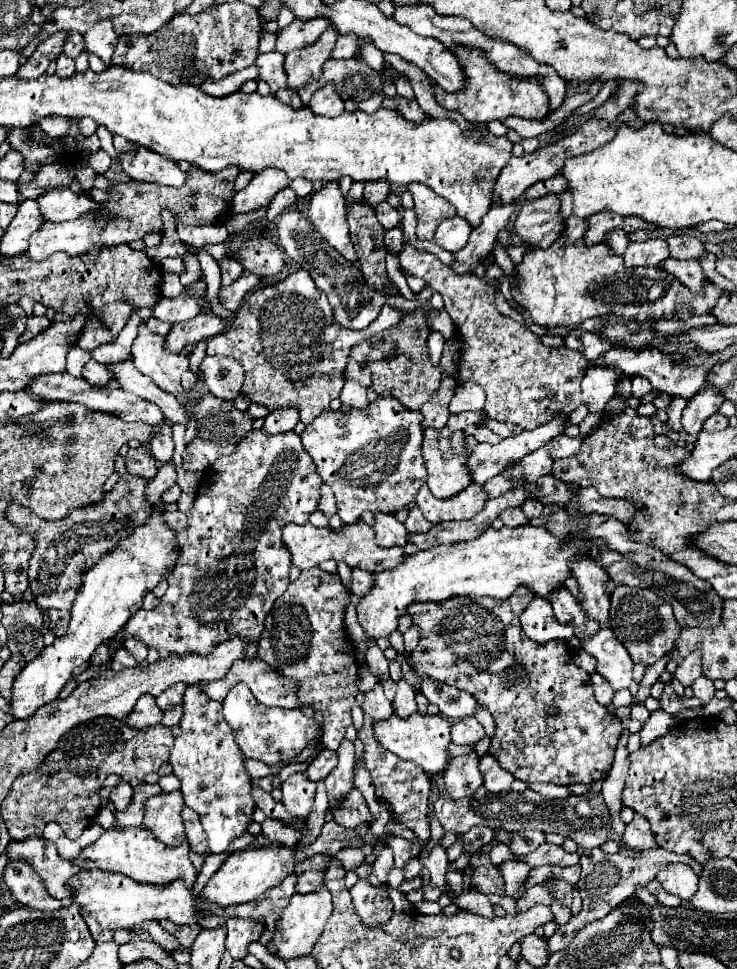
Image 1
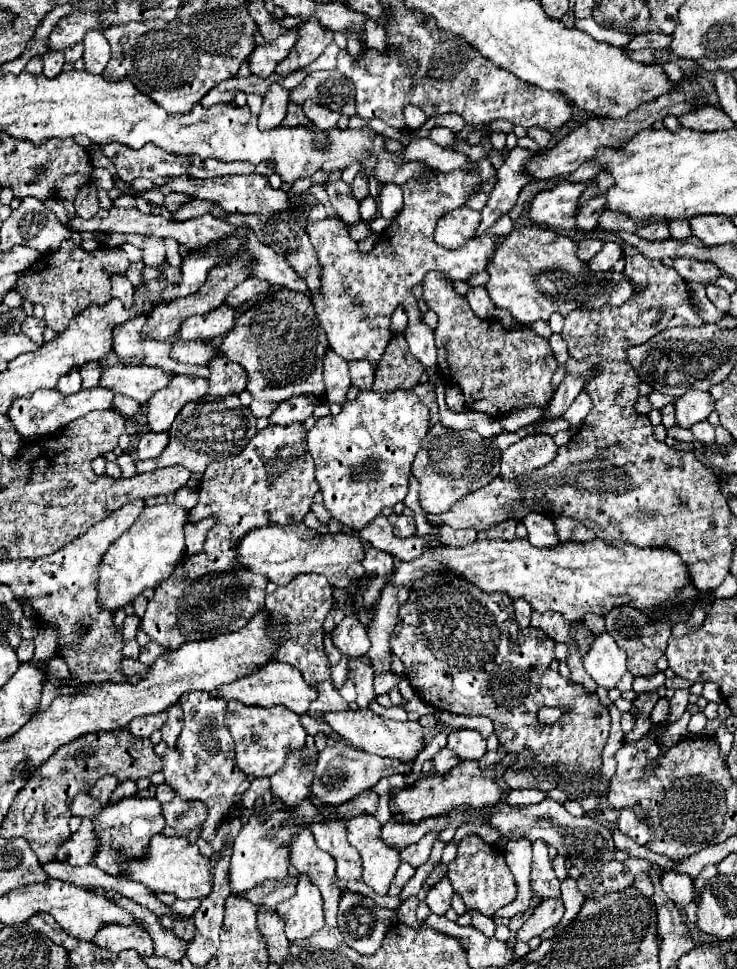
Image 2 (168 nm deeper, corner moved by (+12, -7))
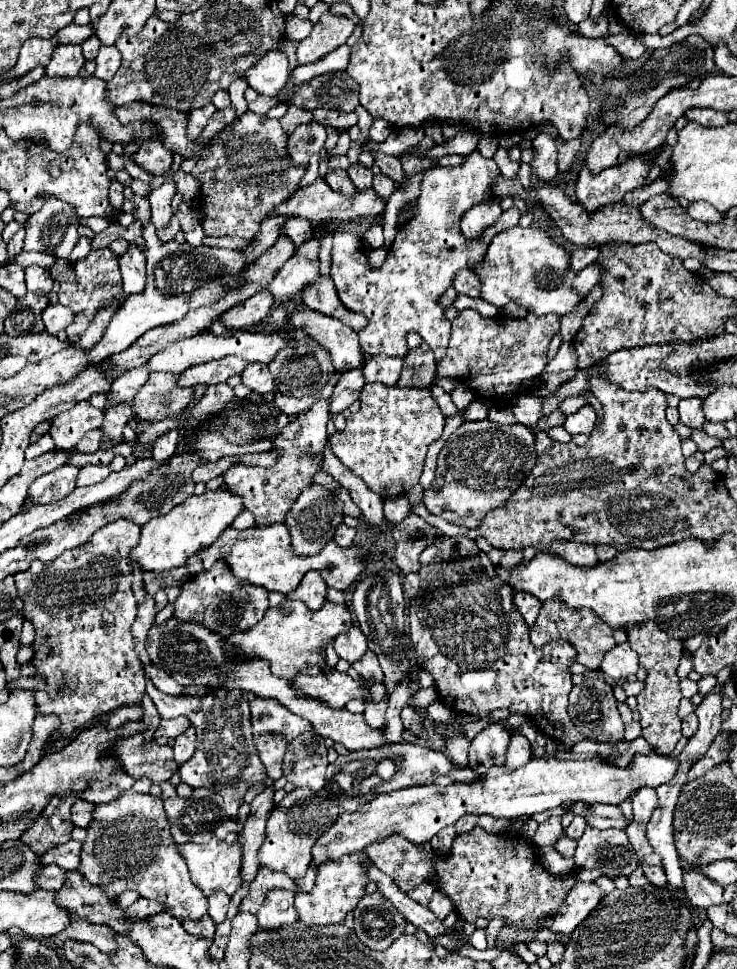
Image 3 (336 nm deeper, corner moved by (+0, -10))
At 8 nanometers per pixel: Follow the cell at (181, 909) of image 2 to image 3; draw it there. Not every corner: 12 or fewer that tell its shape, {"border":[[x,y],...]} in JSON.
{"border":[[138,899],[126,908],[126,919],[137,921],[164,912],[161,903]]}

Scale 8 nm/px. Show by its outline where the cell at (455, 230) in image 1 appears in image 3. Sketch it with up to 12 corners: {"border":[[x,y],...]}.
{"border":[[497,199],[471,207],[461,219],[467,239],[479,237],[501,215]]}

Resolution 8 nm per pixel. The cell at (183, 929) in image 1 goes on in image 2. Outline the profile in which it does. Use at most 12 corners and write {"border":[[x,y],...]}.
{"border":[[161,918],[179,940],[193,938],[193,920]]}

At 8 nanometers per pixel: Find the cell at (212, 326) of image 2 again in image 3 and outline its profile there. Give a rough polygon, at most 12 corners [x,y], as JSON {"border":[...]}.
{"border":[[259,291],[231,307],[221,321],[245,329],[269,317],[275,297]]}

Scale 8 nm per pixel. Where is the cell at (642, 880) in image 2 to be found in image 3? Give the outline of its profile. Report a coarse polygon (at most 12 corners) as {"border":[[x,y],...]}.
{"border":[[645,865],[645,877],[653,885],[667,883],[663,867]]}

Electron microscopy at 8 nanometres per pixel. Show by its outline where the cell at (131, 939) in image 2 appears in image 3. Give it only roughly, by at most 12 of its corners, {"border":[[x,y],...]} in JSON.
{"border":[[71,915],[69,927],[53,935],[63,947],[67,939],[91,943],[105,953],[113,951],[113,929],[85,923]]}

